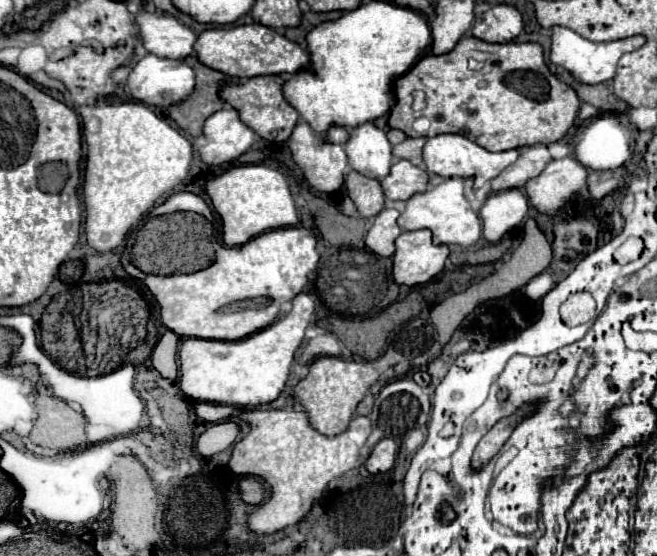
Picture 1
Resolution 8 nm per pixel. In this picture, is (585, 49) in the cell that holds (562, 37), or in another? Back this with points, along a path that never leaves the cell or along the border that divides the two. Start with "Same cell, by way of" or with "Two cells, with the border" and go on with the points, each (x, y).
Same cell, by way of (574, 44)

